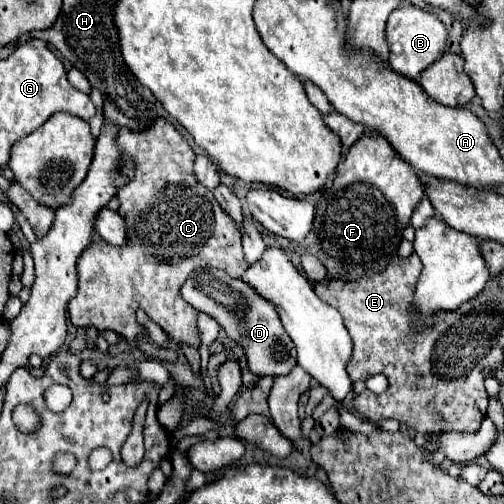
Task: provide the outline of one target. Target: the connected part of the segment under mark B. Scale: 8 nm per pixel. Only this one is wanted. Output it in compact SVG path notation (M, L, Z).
M412 4L396 8L386 24L386 36L390 44L390 66L408 78L418 78L422 70L426 70L432 62L436 62L446 52L446 38L448 30L438 20L434 12L426 12L422 8L416 8Z

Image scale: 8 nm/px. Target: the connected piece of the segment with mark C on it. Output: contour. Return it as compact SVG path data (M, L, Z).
M158 118L144 132L122 130L118 144L122 152L136 164L134 178L116 194L120 200L118 214L126 220L128 226L128 244L110 246L108 242L98 240L84 250L78 260L78 294L68 304L70 322L76 328L96 328L98 332L114 330L126 340L136 340L138 336L146 336L146 332L136 324L136 310L144 310L174 342L200 346L200 334L196 330L198 312L188 306L188 302L184 302L180 296L180 286L184 284L184 278L188 278L188 274L196 268L218 268L232 278L240 278L248 268L248 262L242 254L240 230L236 222L220 208L214 194L196 180L196 154L166 118Z

